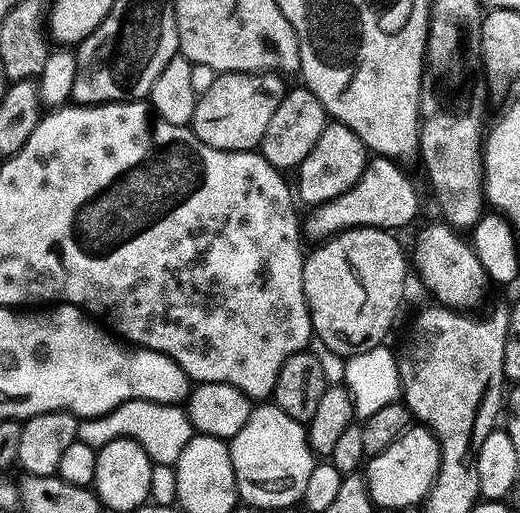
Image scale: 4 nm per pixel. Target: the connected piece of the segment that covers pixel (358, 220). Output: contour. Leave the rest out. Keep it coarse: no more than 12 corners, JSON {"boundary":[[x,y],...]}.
{"boundary":[[403,172],[364,175],[314,206],[303,231],[317,241],[352,228],[389,229],[414,202]]}

